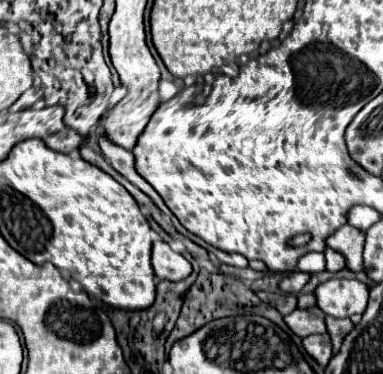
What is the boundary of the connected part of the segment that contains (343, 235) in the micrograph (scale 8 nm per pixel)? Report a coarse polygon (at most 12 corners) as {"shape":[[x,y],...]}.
{"shape":[[343,225],[327,245],[345,257],[347,269],[365,271],[361,249],[365,235]]}

